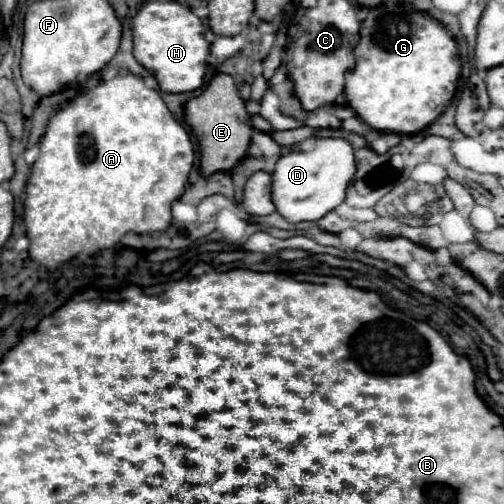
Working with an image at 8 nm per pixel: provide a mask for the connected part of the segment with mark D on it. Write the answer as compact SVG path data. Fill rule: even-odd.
M317 139L317 147L311 151L287 151L275 165L273 173L273 205L277 213L281 213L287 221L299 223L299 221L317 221L325 213L333 211L337 205L345 201L345 189L355 173L355 157L353 147L345 139Z

